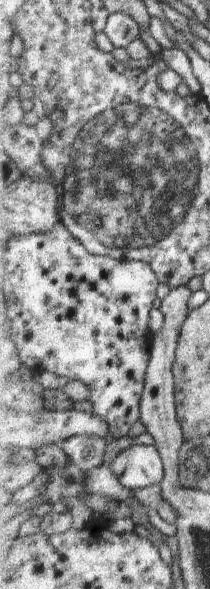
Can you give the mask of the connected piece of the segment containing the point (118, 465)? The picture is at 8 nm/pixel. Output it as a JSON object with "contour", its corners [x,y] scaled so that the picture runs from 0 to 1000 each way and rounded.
{"contour":[[[638,756],[590,764],[529,788],[567,815],[633,832],[771,822],[790,806],[776,776],[748,756]]]}

